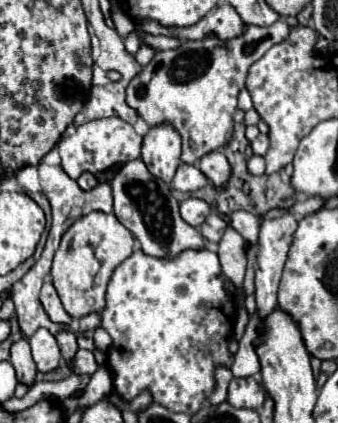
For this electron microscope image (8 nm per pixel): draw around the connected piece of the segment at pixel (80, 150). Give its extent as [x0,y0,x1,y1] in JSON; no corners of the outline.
[59,118,143,180]

